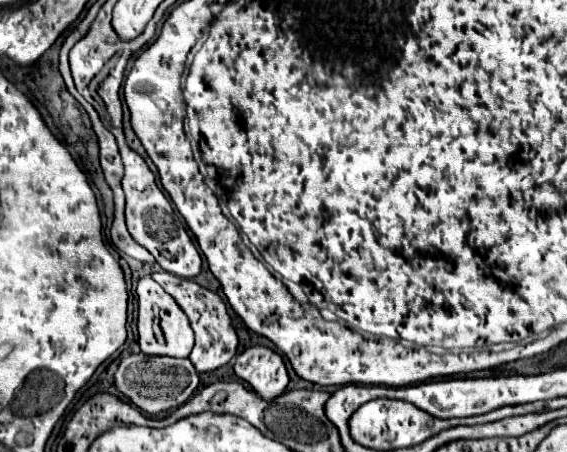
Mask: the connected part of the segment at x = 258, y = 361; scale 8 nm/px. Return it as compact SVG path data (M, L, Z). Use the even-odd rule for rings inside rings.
M251 346L243 350L235 358L233 370L241 380L247 380L263 400L281 396L289 384L283 358L265 346Z

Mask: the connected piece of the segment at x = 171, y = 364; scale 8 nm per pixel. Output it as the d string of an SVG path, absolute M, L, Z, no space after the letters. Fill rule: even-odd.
M139 352L121 360L115 372L115 386L141 410L149 414L159 414L187 402L195 392L195 388L199 386L199 374L189 358L143 356L143 352Z

